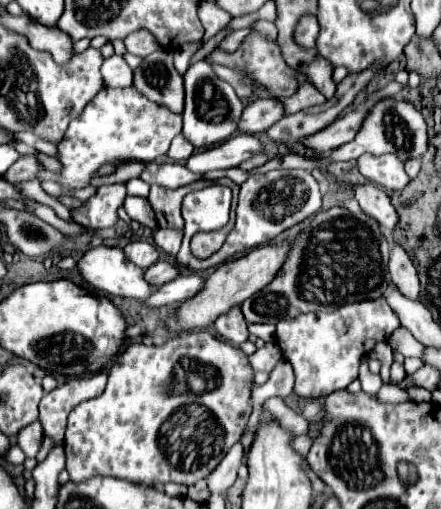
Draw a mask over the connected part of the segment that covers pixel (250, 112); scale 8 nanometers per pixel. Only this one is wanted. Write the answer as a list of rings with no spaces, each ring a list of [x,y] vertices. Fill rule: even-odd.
[[[257,98],[251,102],[237,122],[237,130],[245,134],[265,132],[273,122],[283,116],[283,106],[275,98]]]

